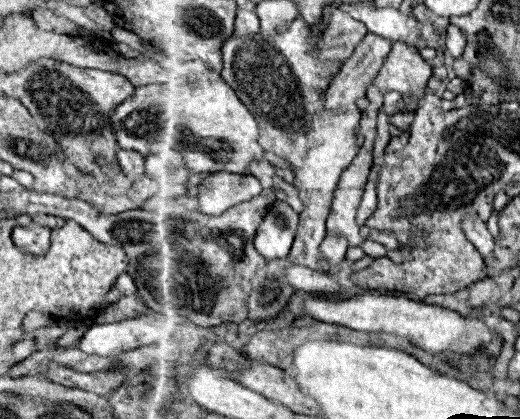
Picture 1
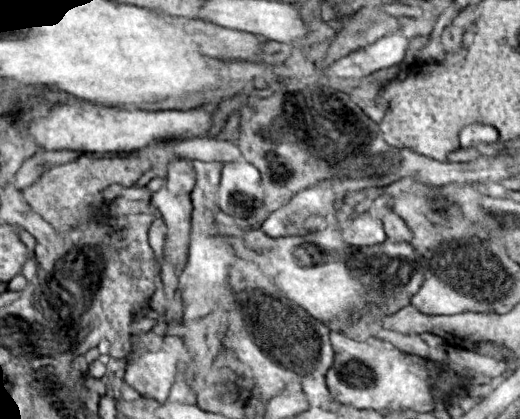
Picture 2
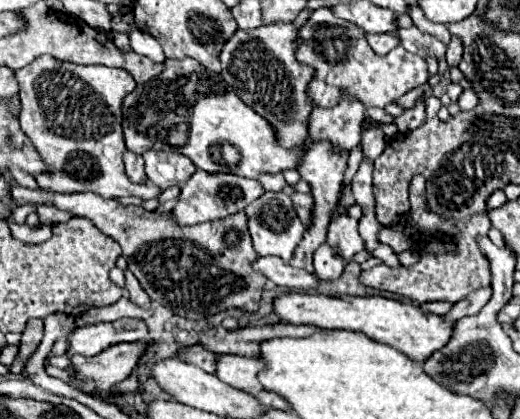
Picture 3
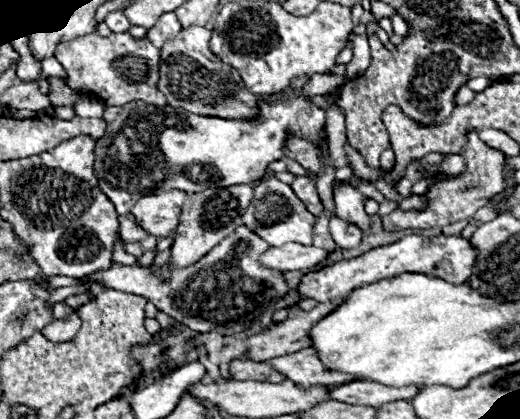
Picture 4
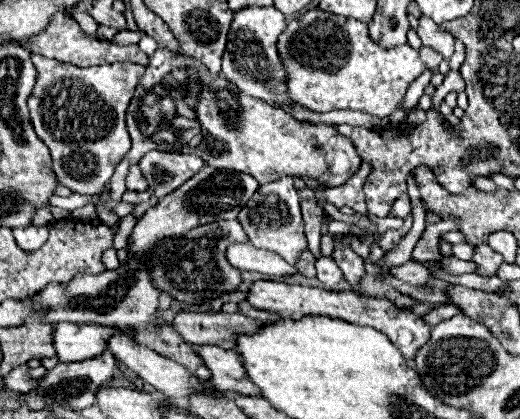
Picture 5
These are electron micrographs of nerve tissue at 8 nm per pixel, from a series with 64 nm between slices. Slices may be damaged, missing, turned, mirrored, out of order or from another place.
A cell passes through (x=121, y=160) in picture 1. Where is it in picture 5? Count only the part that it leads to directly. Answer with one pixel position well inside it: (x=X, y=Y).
(x=135, y=182)

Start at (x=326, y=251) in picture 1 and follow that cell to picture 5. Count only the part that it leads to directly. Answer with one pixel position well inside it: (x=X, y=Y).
(x=330, y=275)

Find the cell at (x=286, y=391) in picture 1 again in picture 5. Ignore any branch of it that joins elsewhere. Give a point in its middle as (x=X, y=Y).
(x=229, y=377)

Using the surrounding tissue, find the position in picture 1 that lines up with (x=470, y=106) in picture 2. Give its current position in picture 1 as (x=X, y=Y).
(x=32, y=268)

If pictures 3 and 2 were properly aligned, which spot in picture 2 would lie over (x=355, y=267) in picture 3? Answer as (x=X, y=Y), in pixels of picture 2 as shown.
(x=154, y=175)

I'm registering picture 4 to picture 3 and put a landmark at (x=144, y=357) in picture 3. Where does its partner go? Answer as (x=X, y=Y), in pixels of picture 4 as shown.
(x=217, y=392)

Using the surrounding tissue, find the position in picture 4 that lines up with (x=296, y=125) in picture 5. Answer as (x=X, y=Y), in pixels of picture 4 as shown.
(x=257, y=118)

